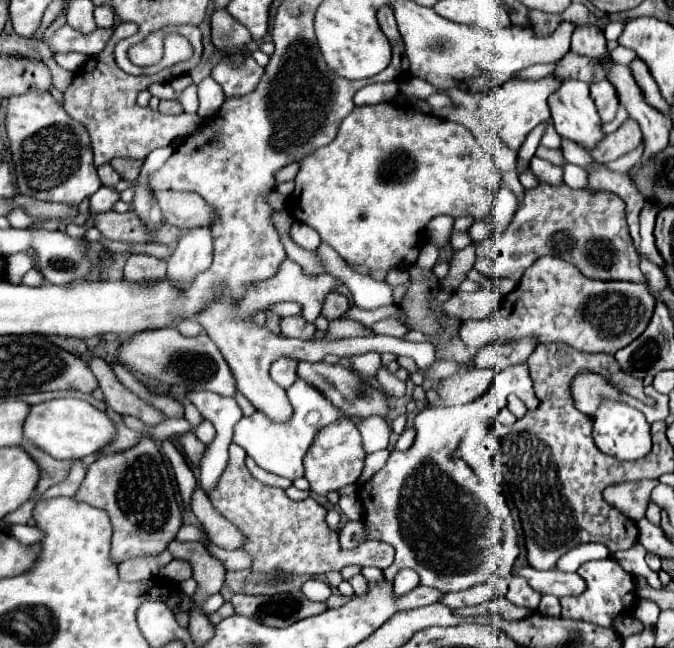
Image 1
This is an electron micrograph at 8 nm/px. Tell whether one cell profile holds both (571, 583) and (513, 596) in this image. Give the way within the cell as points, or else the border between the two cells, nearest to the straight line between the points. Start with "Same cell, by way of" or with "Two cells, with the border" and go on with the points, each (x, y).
Two cells, with the border (517, 570), (517, 573), (524, 577), (534, 590), (543, 595)

